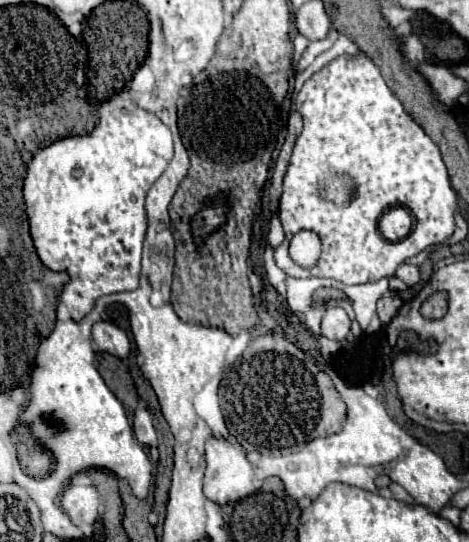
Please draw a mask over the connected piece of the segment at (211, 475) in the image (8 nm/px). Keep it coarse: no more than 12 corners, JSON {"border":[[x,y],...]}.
{"border":[[229,440],[205,446],[205,496],[233,504],[257,492],[245,452]]}

